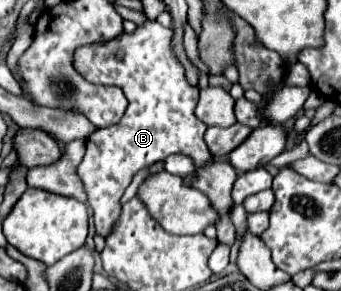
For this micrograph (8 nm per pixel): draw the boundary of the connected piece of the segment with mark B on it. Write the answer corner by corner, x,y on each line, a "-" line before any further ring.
146,18
132,34
124,32
112,42
100,46
80,46
74,54
74,68
92,84
118,86
128,98
128,108
122,120
108,128
98,128
86,140
86,154
78,166
78,176
88,194
88,206
94,212
96,234
108,236
120,218
120,198
132,176
170,154
186,154
196,166
212,160
204,142
206,124
194,114
198,88
186,80
186,70
172,52
172,30
160,22

